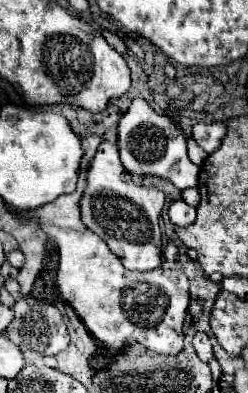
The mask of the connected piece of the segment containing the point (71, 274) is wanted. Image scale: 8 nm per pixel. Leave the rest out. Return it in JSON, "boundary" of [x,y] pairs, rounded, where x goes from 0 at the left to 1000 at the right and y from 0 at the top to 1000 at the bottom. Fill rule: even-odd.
{"boundary":[[[359,341],[351,361],[359,377],[327,407],[306,483],[266,499],[234,499],[218,519],[185,519],[137,539],[65,539],[65,550],[81,560],[153,560],[161,585],[177,585],[234,621],[234,738],[411,880],[403,906],[371,916],[379,936],[403,941],[427,931],[427,916],[452,916],[452,906],[468,906],[492,885],[548,870],[637,901],[710,901],[734,891],[742,870],[734,819],[766,768],[758,707],[726,687],[508,687],[419,611],[331,570],[319,511],[347,471],[351,427],[411,356],[383,341]]]}

